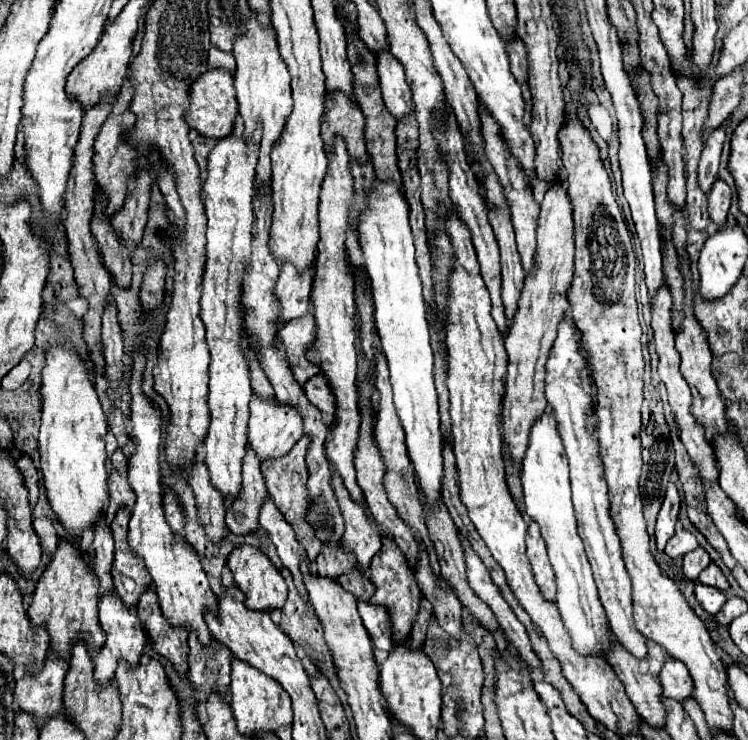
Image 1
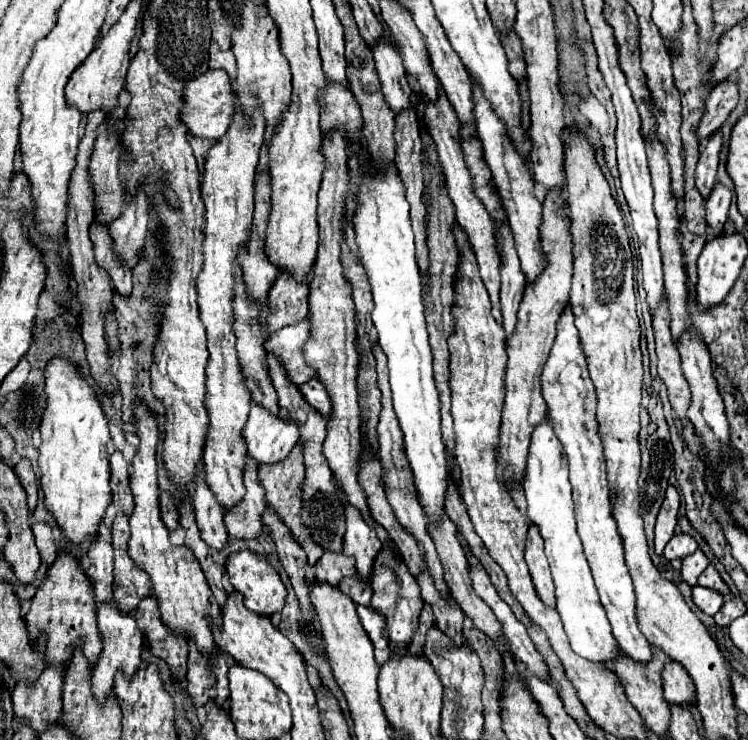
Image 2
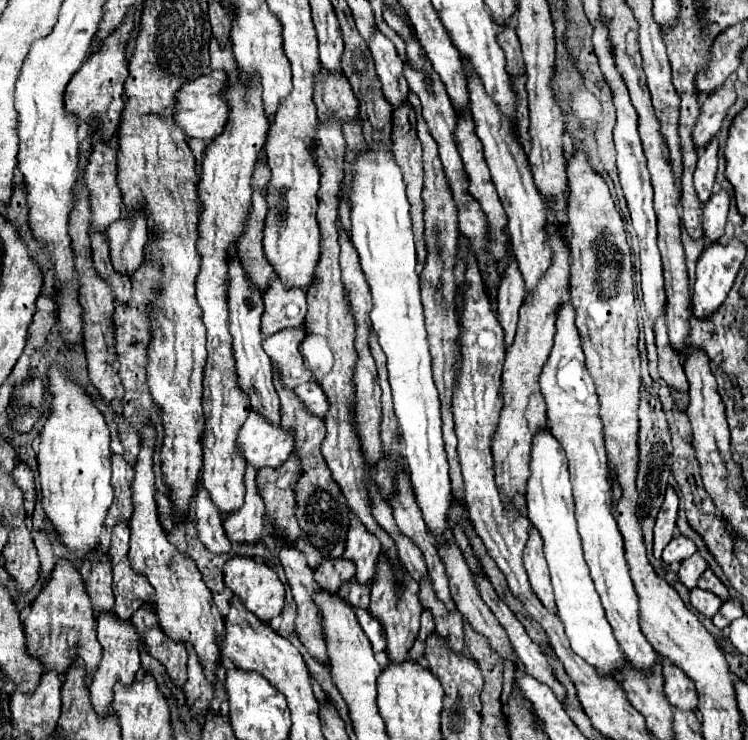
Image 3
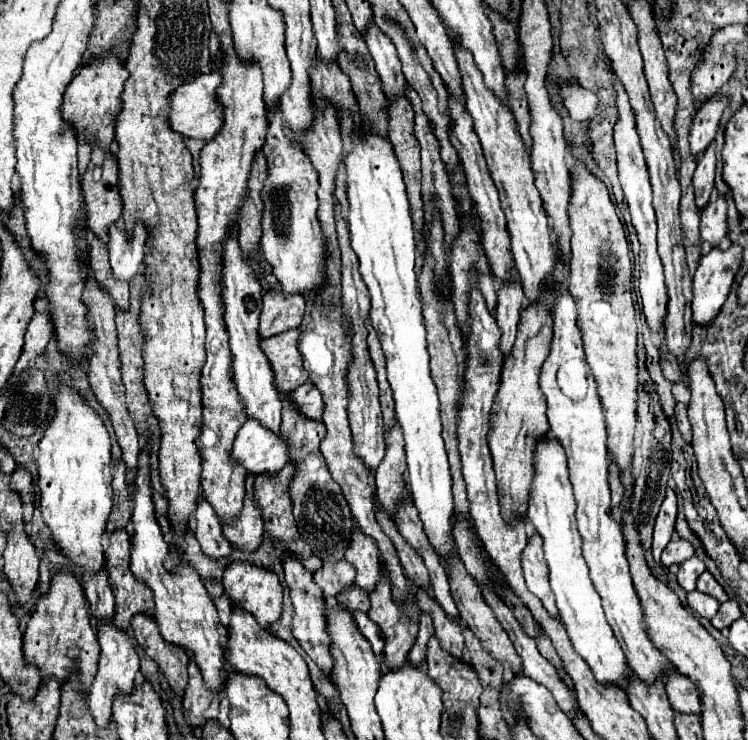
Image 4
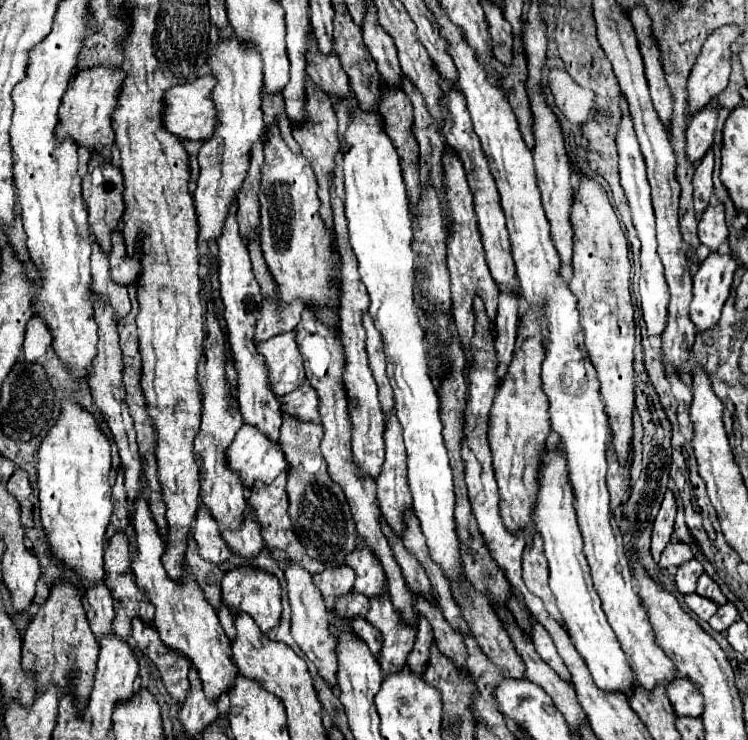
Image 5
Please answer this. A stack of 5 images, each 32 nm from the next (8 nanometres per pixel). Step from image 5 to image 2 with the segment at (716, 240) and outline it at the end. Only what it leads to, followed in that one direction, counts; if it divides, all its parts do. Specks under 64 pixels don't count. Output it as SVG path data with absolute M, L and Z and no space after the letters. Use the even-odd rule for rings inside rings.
M716 184L706 200L706 222L708 226L714 228L714 234L720 234L724 230L724 224L728 220L730 200L732 192L724 184Z

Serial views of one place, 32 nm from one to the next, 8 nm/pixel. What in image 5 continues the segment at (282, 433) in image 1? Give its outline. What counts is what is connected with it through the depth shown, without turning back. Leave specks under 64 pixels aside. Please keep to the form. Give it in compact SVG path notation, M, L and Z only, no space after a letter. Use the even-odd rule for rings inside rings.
M244 424L238 430L226 458L230 468L240 474L244 486L252 486L256 480L268 484L286 468L282 444L270 440L252 424Z

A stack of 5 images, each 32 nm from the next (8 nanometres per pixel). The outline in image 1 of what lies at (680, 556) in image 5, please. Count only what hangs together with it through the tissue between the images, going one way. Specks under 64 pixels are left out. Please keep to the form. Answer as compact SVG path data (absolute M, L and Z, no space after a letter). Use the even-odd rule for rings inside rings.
M678 530L666 544L666 554L672 556L672 558L678 558L678 556L684 556L688 552L692 552L692 548L698 546L698 540L694 538L692 532L688 530Z

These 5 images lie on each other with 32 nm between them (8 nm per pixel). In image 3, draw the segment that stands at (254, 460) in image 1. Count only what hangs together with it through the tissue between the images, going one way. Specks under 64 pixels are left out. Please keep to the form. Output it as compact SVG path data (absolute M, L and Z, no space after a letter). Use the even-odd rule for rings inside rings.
M246 466L246 498L240 510L224 518L224 530L232 542L258 542L264 534L264 500L256 484L256 468Z

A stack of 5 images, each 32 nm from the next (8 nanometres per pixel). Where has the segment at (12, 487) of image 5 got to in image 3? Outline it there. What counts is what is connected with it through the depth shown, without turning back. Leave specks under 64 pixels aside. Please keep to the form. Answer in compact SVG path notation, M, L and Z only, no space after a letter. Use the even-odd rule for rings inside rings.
M18 462L16 468L12 470L12 476L16 480L16 484L22 488L24 492L24 508L26 514L32 516L34 512L34 504L36 504L36 486L34 486L34 472L26 462Z

